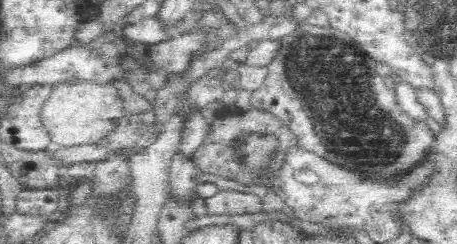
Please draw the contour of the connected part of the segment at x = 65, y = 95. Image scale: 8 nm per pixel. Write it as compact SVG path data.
M91 80L69 84L59 82L38 112L44 130L50 135L53 147L79 146L106 138L124 115L123 103L117 89L109 82L97 84Z

